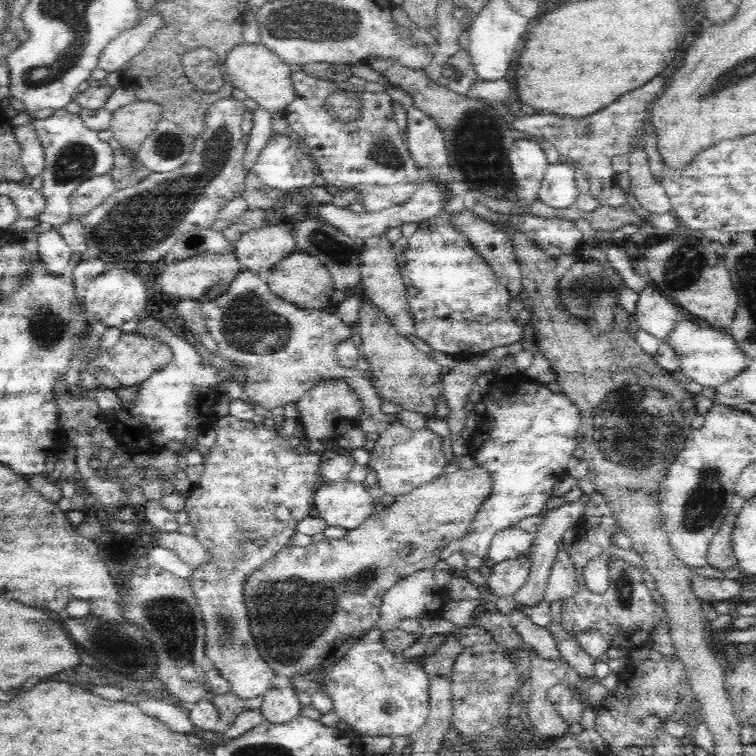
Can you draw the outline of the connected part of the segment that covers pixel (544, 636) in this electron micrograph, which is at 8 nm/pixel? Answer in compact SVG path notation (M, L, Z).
M512 608L507 616L510 625L522 637L523 642L530 645L538 656L544 659L559 658L554 637L546 627L542 628L532 623L532 620L518 608Z

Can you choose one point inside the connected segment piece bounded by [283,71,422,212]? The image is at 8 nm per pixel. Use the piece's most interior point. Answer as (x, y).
(369, 157)

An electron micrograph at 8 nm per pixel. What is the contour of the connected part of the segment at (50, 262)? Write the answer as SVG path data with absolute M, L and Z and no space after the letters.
M52 228L39 232L37 241L39 249L36 257L40 261L44 261L44 265L46 265L48 271L62 274L70 260L72 252L71 248L66 244L64 237L60 234L60 231Z

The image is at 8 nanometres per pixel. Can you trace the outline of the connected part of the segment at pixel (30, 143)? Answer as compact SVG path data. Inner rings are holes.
M16 121L14 128L16 140L22 145L21 166L25 170L25 178L41 178L45 170L45 154L36 131L32 131L32 127L20 126Z

